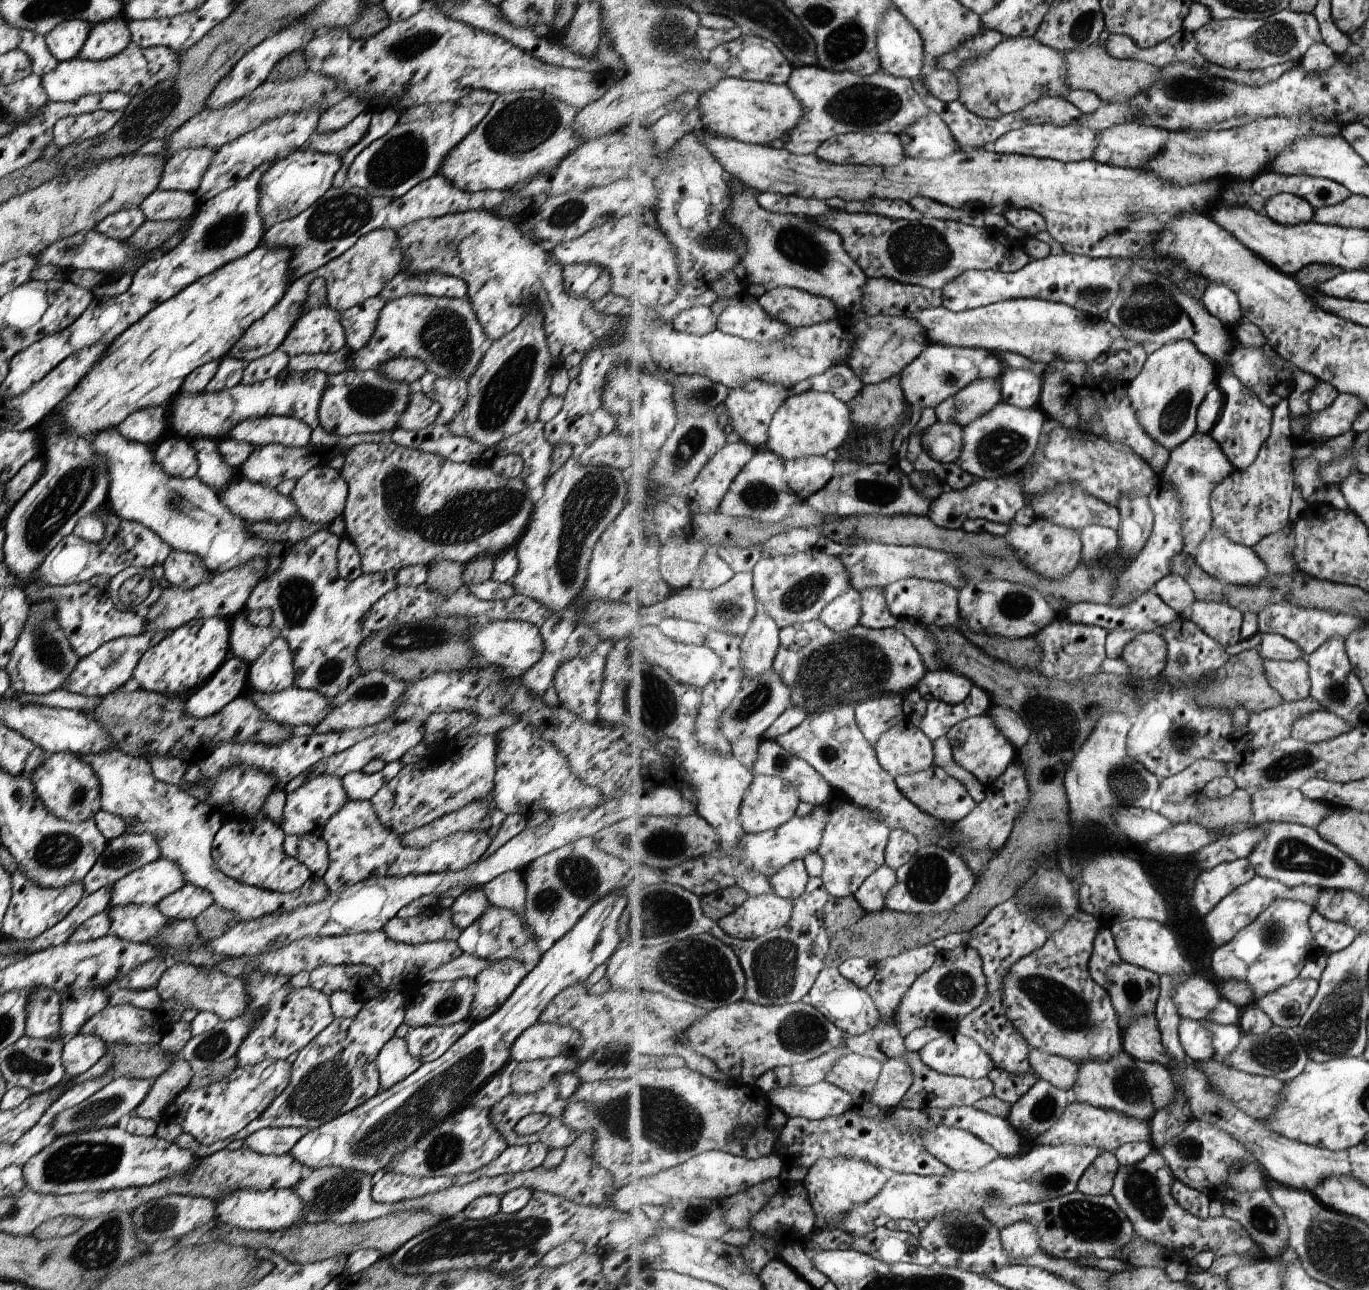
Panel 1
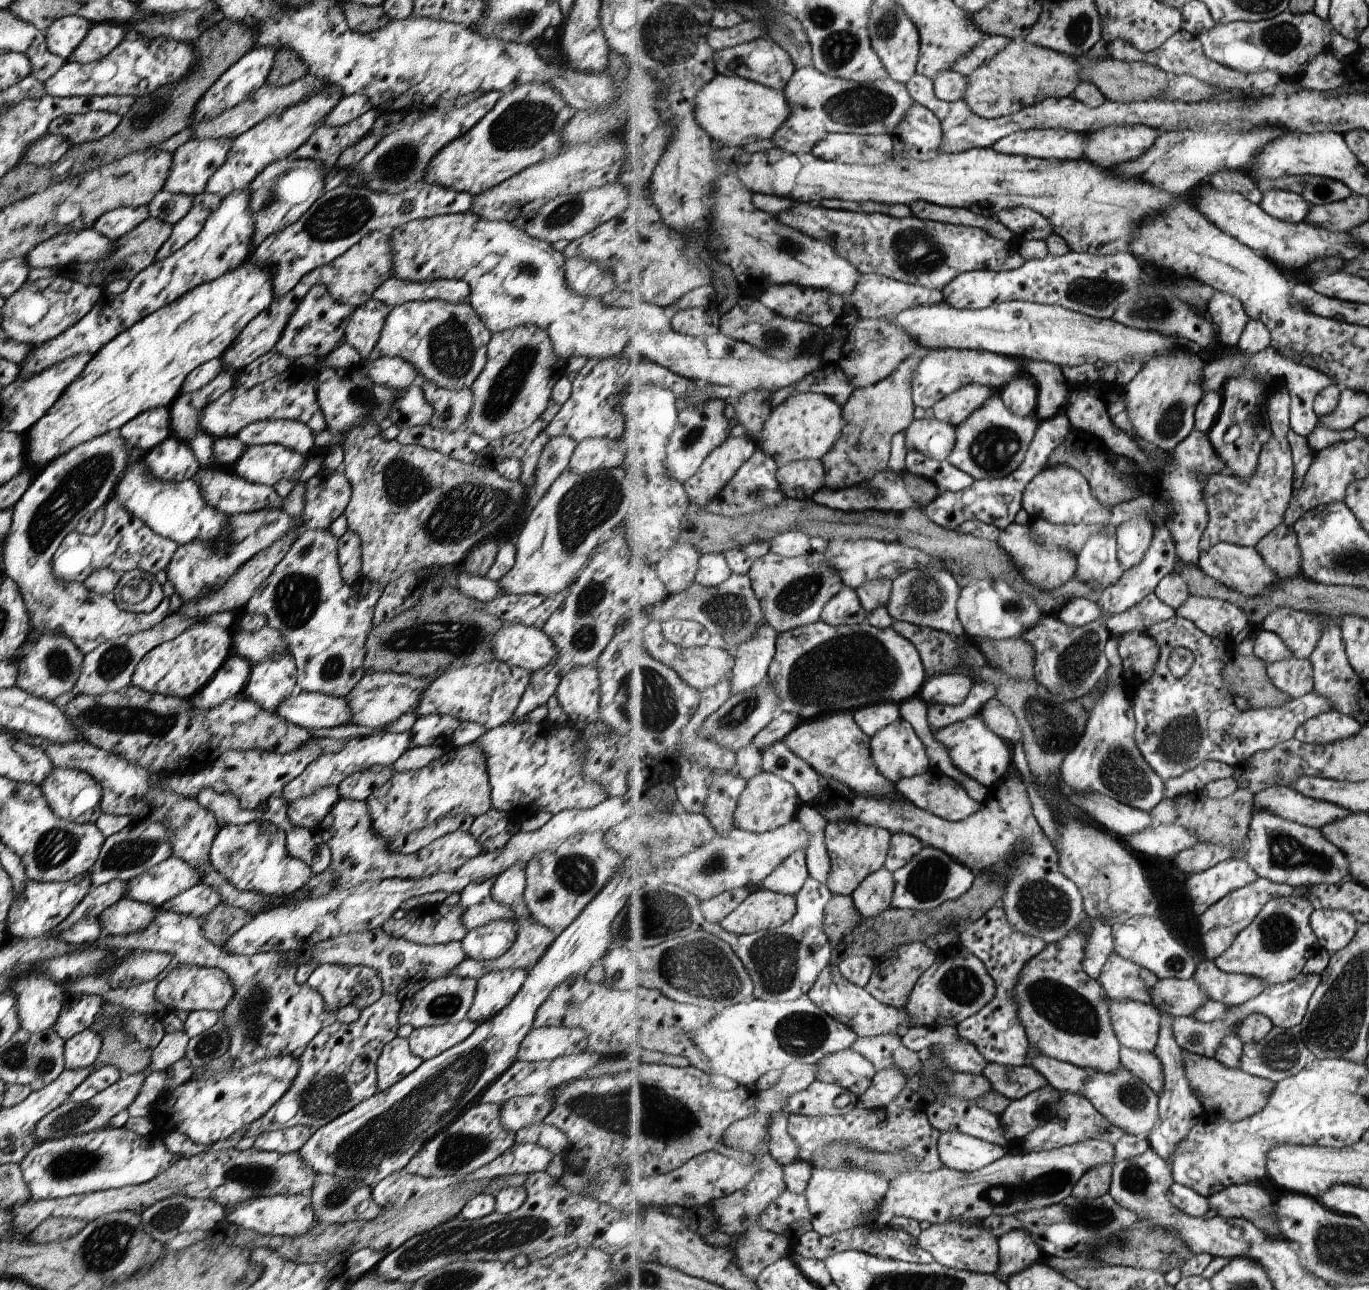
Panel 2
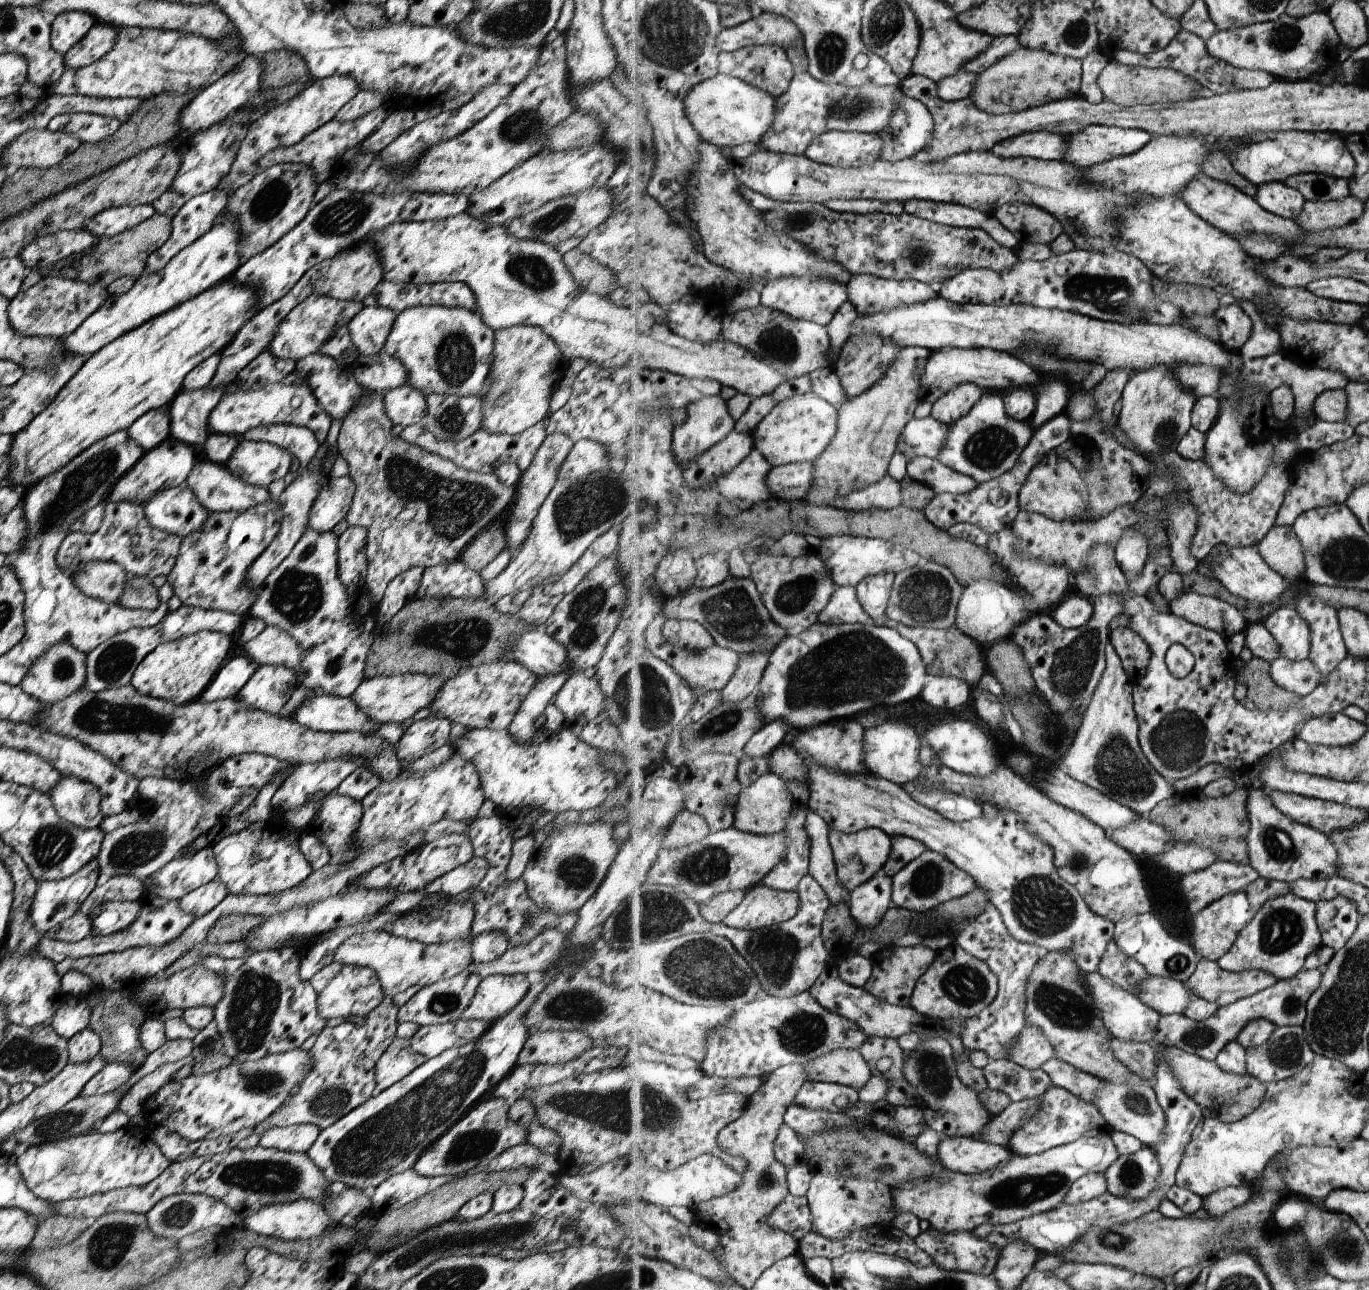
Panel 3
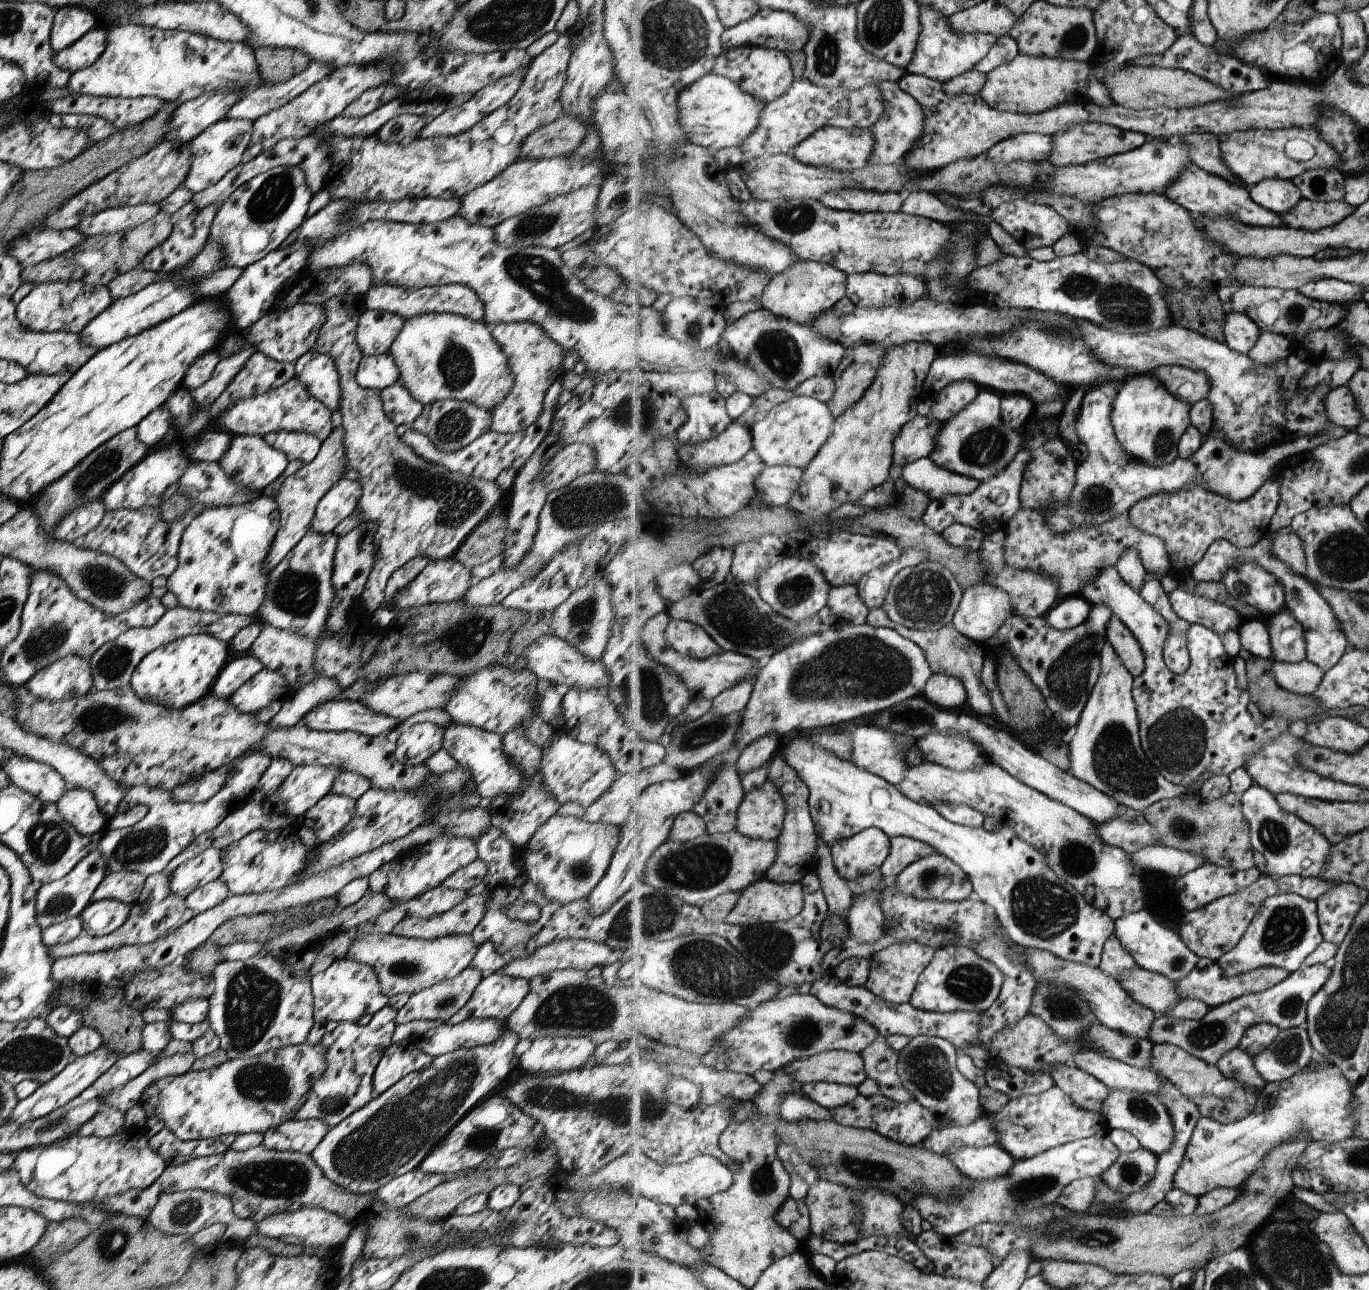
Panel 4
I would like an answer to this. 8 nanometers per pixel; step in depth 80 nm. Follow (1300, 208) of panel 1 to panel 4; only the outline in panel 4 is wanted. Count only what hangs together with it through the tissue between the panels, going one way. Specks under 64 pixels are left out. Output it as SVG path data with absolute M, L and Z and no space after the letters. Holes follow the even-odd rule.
M1272 178L1250 187L1250 195L1259 204L1278 215L1289 212L1304 197L1298 184L1291 179Z

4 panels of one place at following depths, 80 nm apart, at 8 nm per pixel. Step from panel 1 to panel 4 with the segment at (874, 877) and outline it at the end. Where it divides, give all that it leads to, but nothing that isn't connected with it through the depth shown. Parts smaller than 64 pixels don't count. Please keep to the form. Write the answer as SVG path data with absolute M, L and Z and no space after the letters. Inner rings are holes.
M871 891L854 898L854 905L848 914L850 936L860 943L876 943L886 932L886 916L881 908L882 893Z

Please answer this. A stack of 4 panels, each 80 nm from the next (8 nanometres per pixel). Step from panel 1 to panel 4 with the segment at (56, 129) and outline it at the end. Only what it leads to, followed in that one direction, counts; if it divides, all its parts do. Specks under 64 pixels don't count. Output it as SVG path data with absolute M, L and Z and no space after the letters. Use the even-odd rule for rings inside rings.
M51 113L47 119L55 128L67 128L70 126L71 128L85 131L91 143L107 138L115 130L109 121L93 115L71 115L69 113L56 115Z

